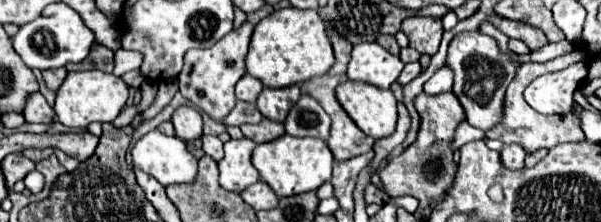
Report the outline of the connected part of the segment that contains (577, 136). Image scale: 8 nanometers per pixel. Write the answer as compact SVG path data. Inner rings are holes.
M575 48L573 52L569 52L569 54L563 54L563 56L559 56L559 58L555 58L555 60L549 60L549 62L545 62L545 64L525 64L525 66L521 66L519 68L519 72L517 72L517 78L509 84L509 88L507 88L507 96L505 96L505 104L503 104L503 120L499 122L499 124L495 124L491 130L487 130L485 132L485 136L487 138L493 138L493 140L501 140L503 144L519 144L527 154L533 154L535 150L539 150L539 148L553 148L553 146L557 146L557 144L561 144L561 142L575 142L575 140L581 140L581 138L585 138L585 134L583 134L583 130L581 130L581 126L579 126L579 118L577 118L577 114L579 114L579 104L574 102L572 114L567 114L567 116L545 116L545 114L539 114L537 110L533 110L527 102L525 102L525 98L523 98L523 90L535 80L535 78L539 78L539 76L543 76L545 72L557 72L557 70L563 70L563 68L567 68L567 66L571 66L571 64L575 64L575 62L581 62L583 58L583 52L581 52L581 48Z

